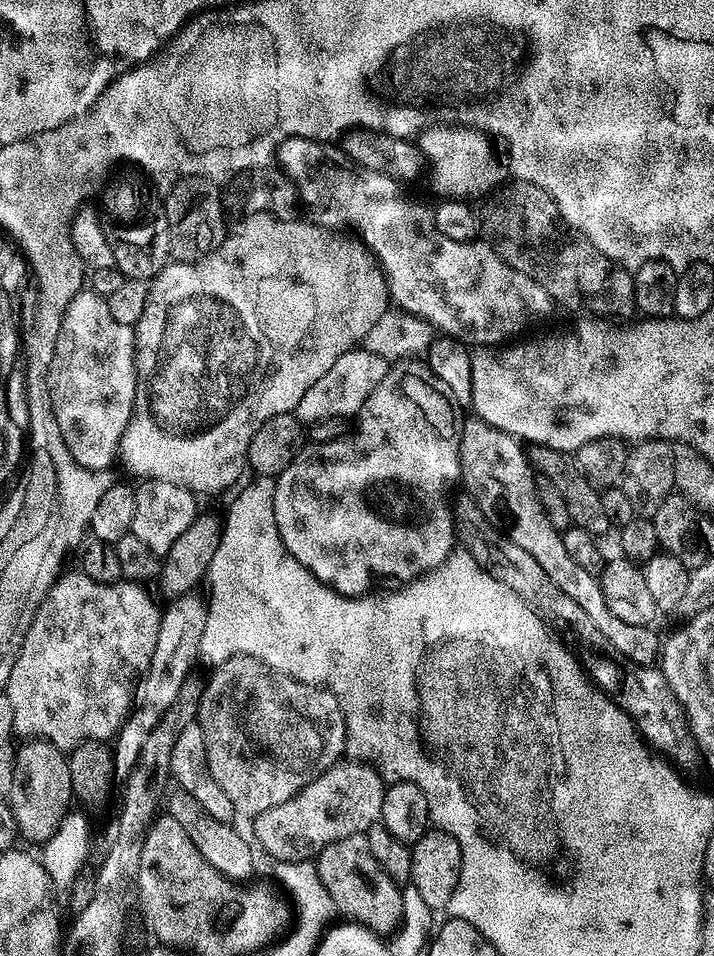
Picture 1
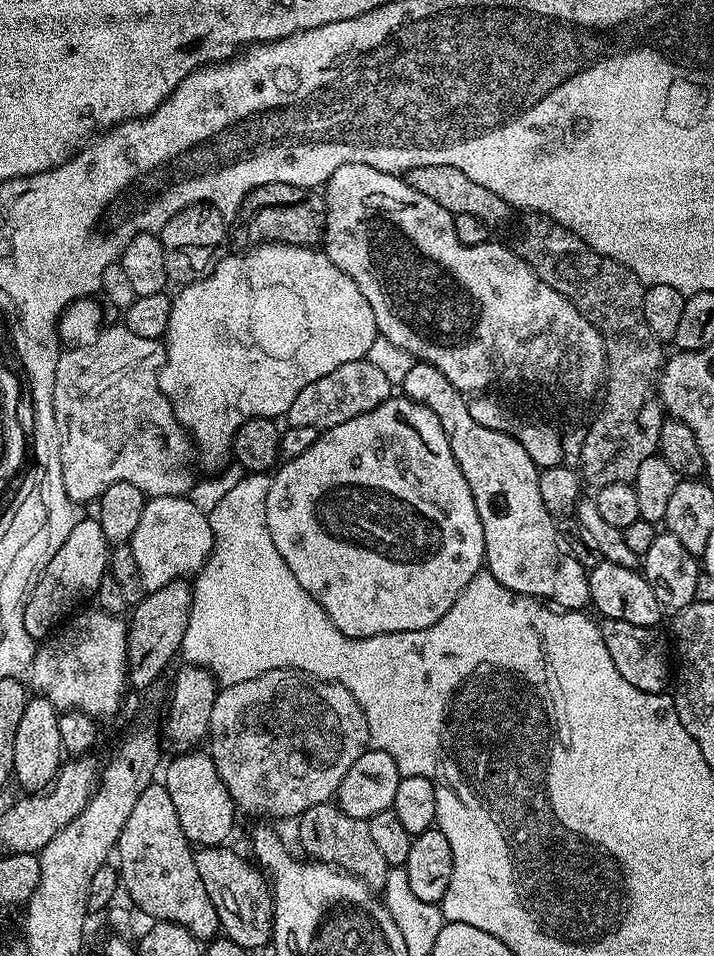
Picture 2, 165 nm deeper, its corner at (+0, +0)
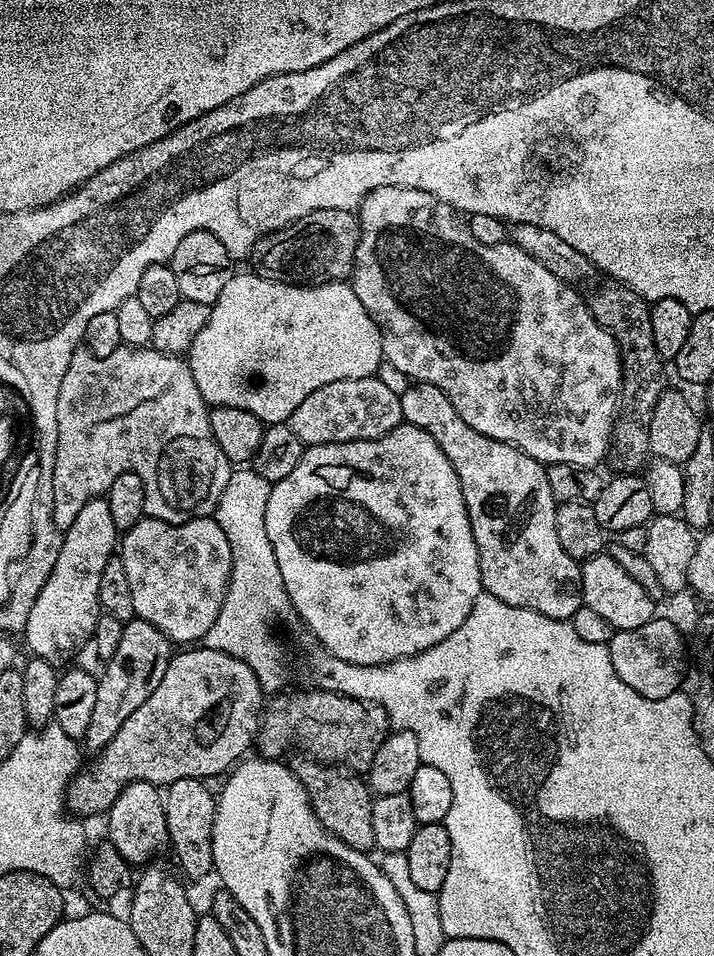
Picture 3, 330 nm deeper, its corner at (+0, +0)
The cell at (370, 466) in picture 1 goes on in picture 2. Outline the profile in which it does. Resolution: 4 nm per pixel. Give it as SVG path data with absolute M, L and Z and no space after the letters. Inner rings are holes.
M403 394L389 396L386 402L382 402L382 406L374 406L374 410L358 418L350 418L350 422L323 429L317 435L314 446L310 446L310 450L298 454L298 458L293 460L284 460L275 469L270 482L270 494L266 494L266 526L270 530L270 538L274 538L274 546L278 546L278 554L282 554L294 578L298 578L302 590L306 590L315 598L318 606L322 606L322 610L330 618L330 622L334 622L334 626L351 640L434 626L434 622L438 622L438 618L442 618L442 614L450 610L458 594L466 590L468 583L486 564L482 518L478 518L474 494L470 494L470 486L450 450L446 430L442 430L442 422L438 422L438 414L434 414L434 410L414 402Z

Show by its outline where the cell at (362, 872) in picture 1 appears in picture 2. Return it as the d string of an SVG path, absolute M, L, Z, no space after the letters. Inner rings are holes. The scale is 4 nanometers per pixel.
M329 802L309 806L295 824L296 836L304 847L305 857L321 864L331 864L352 876L357 876L370 889L383 889L390 865L378 851L374 837L370 835L367 820L350 818L350 814L343 812L335 803Z

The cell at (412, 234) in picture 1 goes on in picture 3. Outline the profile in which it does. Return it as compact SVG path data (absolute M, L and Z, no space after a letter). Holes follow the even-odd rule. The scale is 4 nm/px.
M382 186L366 194L358 209L360 222L360 241L356 247L356 263L352 265L350 283L358 302L366 306L370 318L380 328L384 339L384 359L387 363L398 366L409 381L438 386L450 398L454 410L478 434L486 434L498 442L513 444L518 450L530 454L539 464L569 464L579 468L596 468L599 460L609 455L612 442L612 421L616 419L616 409L620 398L620 347L616 339L602 327L588 308L588 301L579 296L577 289L565 284L542 262L534 262L526 250L517 244L505 242L498 246L482 246L474 234L470 234L467 223L458 215L456 209L442 202L434 194L403 188L402 186Z

